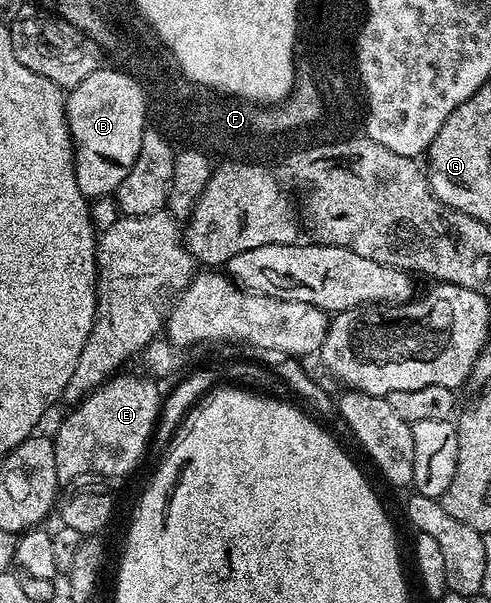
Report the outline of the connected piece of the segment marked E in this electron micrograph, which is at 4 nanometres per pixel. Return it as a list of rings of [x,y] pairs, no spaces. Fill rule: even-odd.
[[[122,374],[111,377],[101,388],[90,393],[68,415],[54,433],[56,476],[66,486],[86,474],[106,478],[128,475],[142,460],[151,443],[163,406],[163,395],[155,379]]]

